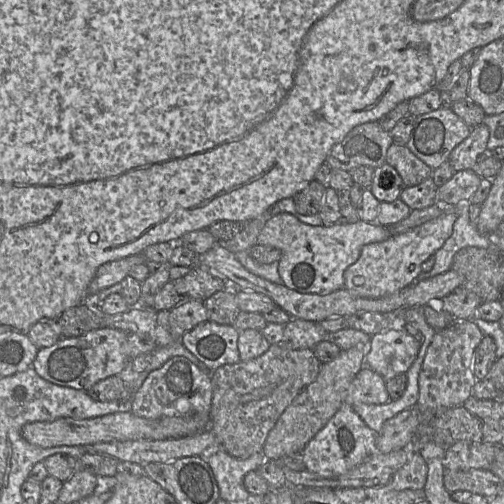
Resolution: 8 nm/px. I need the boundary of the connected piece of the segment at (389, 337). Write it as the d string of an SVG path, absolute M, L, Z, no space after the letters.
M402 326L371 336L366 347L365 365L384 379L405 374L415 361L419 342Z

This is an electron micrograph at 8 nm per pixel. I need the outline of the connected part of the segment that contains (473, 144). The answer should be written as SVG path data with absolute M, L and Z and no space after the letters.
M480 124L472 128L469 136L450 153L448 162L457 171L473 170L477 158L487 150L489 128Z

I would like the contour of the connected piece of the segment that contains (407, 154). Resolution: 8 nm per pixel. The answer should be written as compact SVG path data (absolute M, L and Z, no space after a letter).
M391 144L386 163L394 167L406 187L414 186L431 176L433 169L417 158L406 145Z

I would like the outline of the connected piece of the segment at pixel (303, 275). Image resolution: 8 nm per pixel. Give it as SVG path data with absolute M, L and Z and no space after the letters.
M289 213L269 214L257 244L281 251L278 272L283 284L300 293L326 295L344 287L345 270L355 263L363 246L382 242L393 234L386 226L368 223L336 223L330 226L305 224Z

